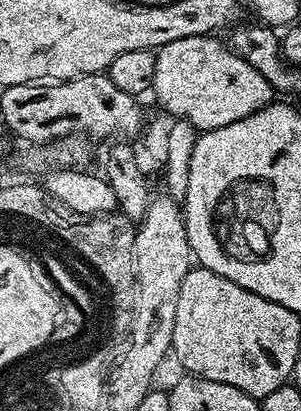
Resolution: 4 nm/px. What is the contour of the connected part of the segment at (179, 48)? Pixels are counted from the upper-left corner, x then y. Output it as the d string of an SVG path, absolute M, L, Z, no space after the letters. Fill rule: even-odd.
M213 35L199 37L183 37L183 41L171 41L171 45L163 45L155 52L155 77L151 95L161 102L163 110L173 119L186 119L198 132L223 129L223 125L231 125L231 121L243 121L251 113L263 109L274 102L273 86L258 73L243 57L239 57L228 42L219 40Z

